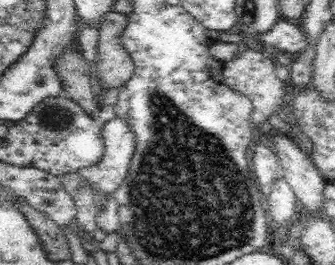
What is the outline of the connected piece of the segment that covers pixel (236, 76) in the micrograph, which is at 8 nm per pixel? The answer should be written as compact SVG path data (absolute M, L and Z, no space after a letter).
M248 49L242 55L223 63L224 83L235 92L240 92L252 100L252 123L254 126L264 125L270 116L274 115L284 104L286 82L281 82L276 76L275 60L264 56L260 51Z

